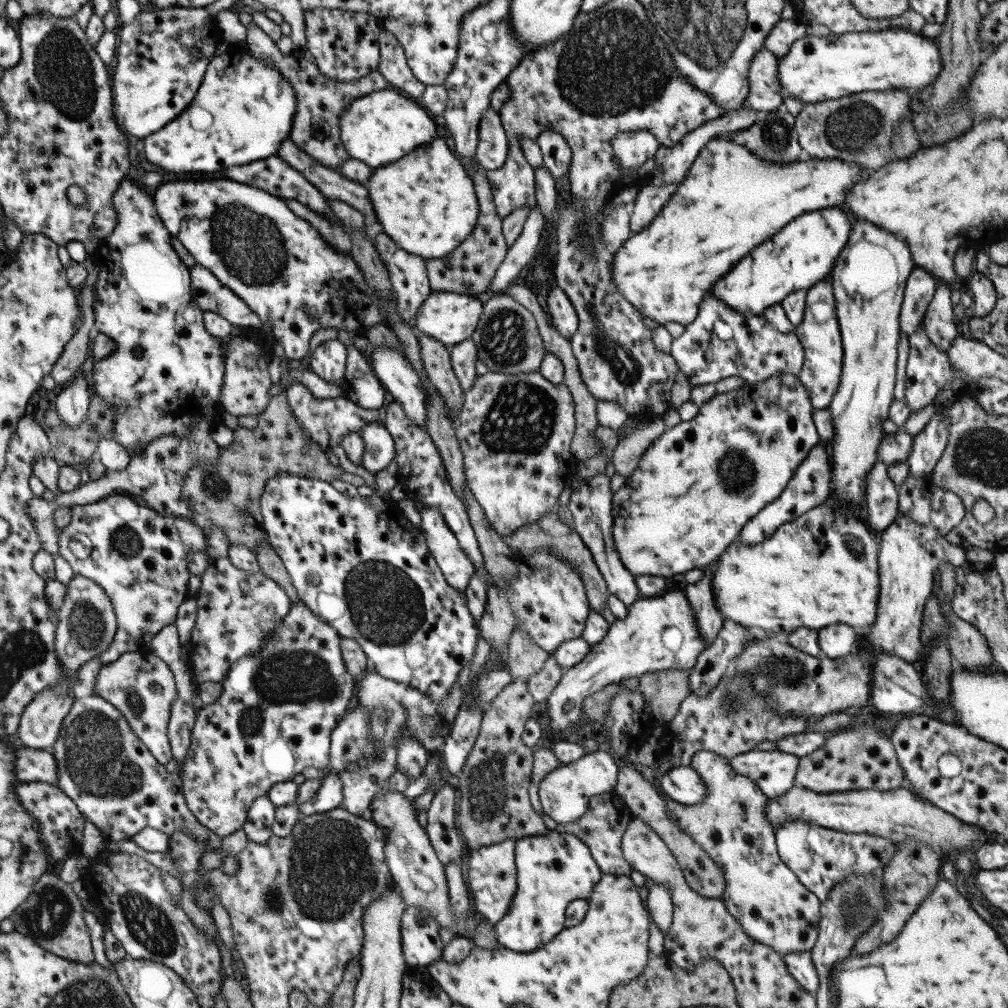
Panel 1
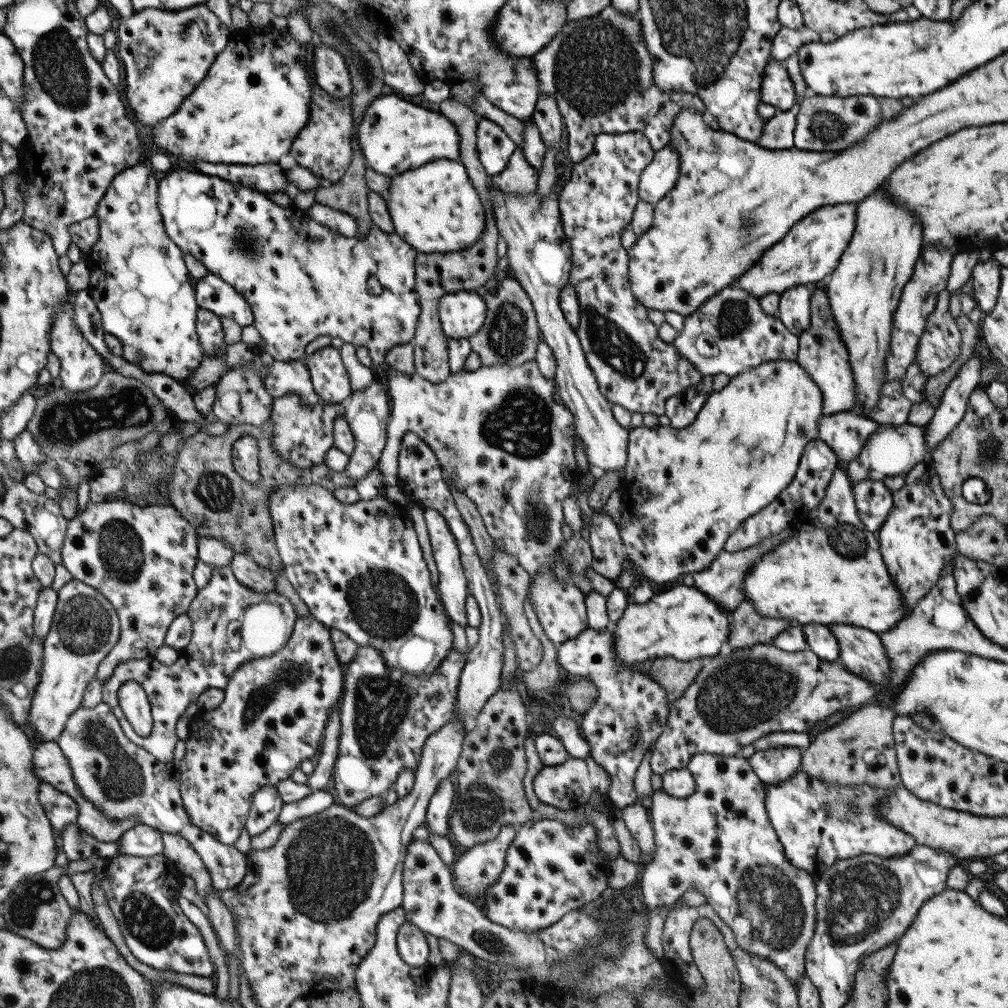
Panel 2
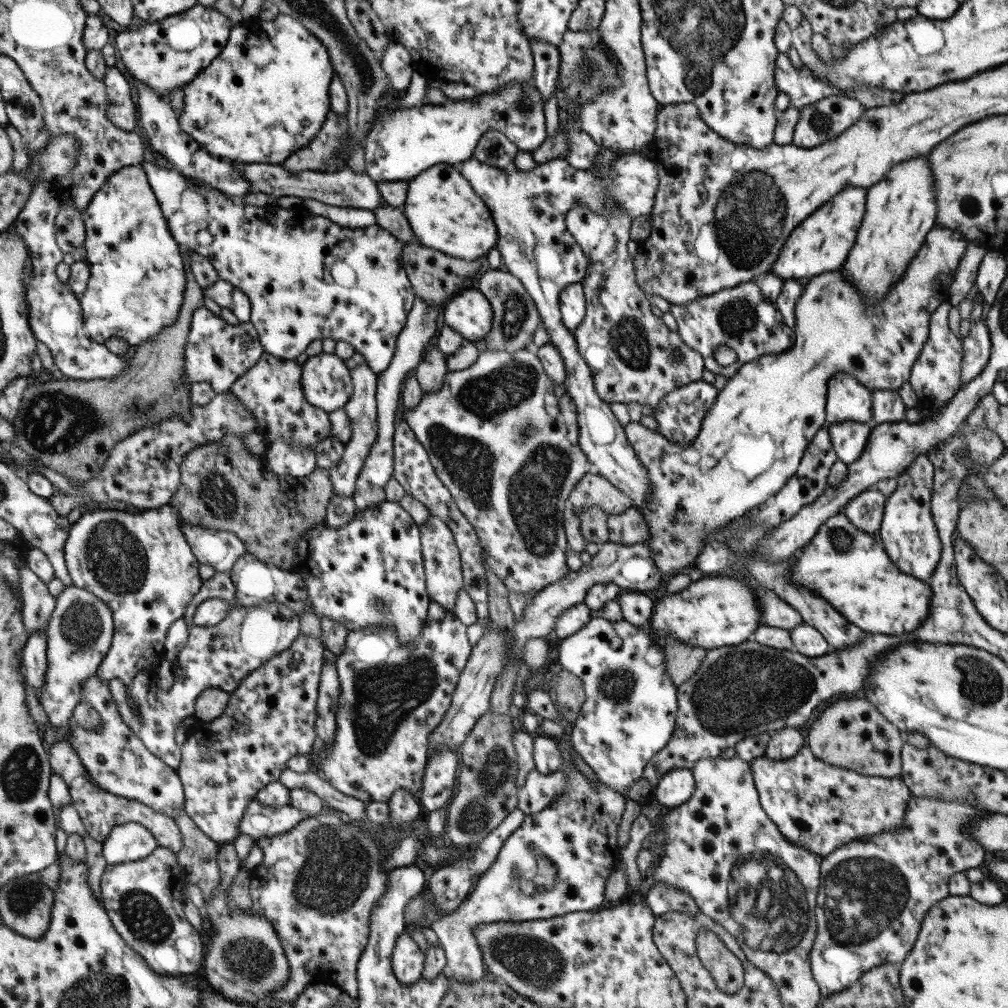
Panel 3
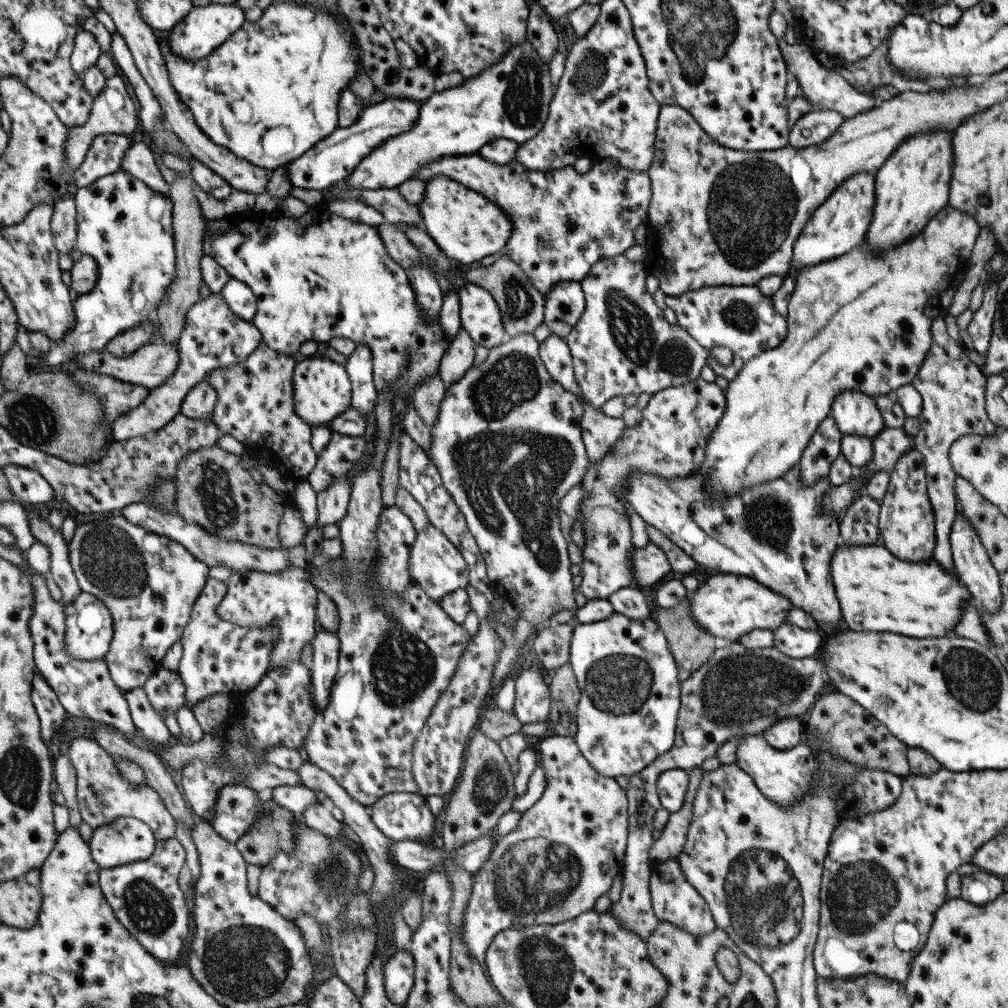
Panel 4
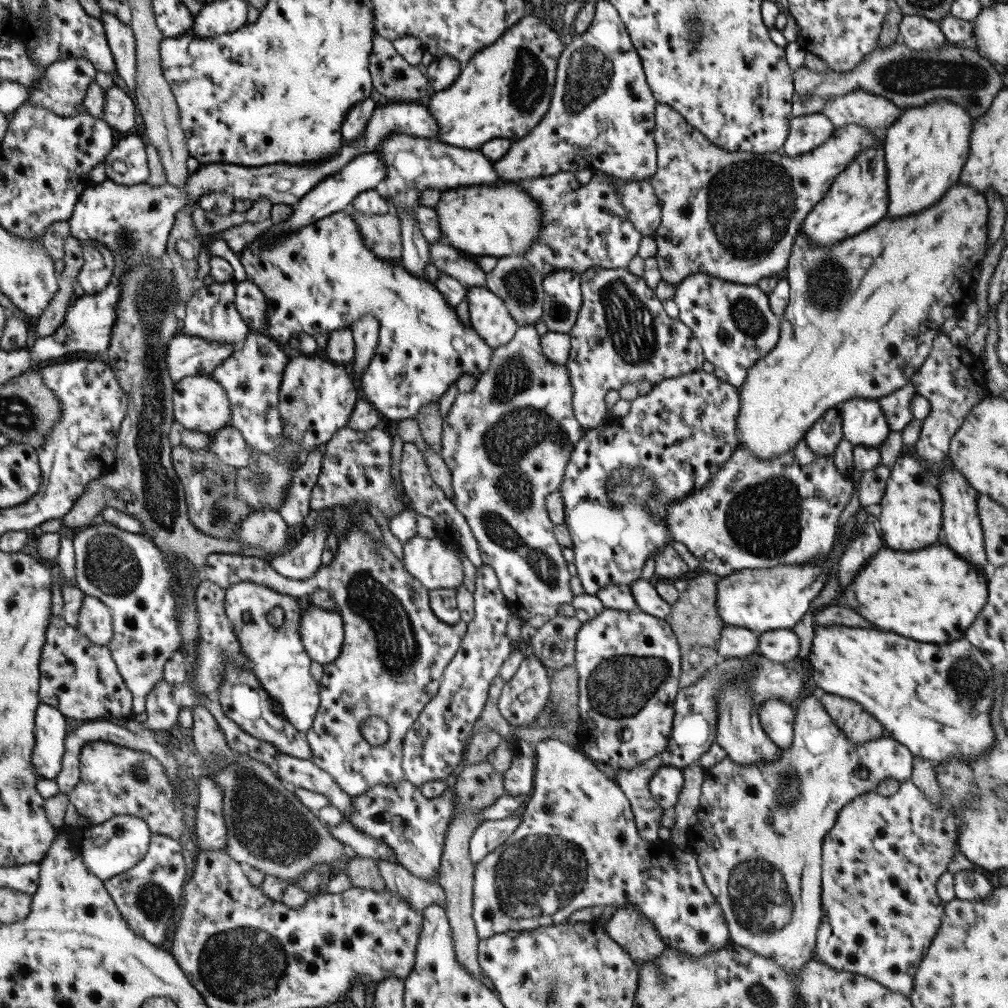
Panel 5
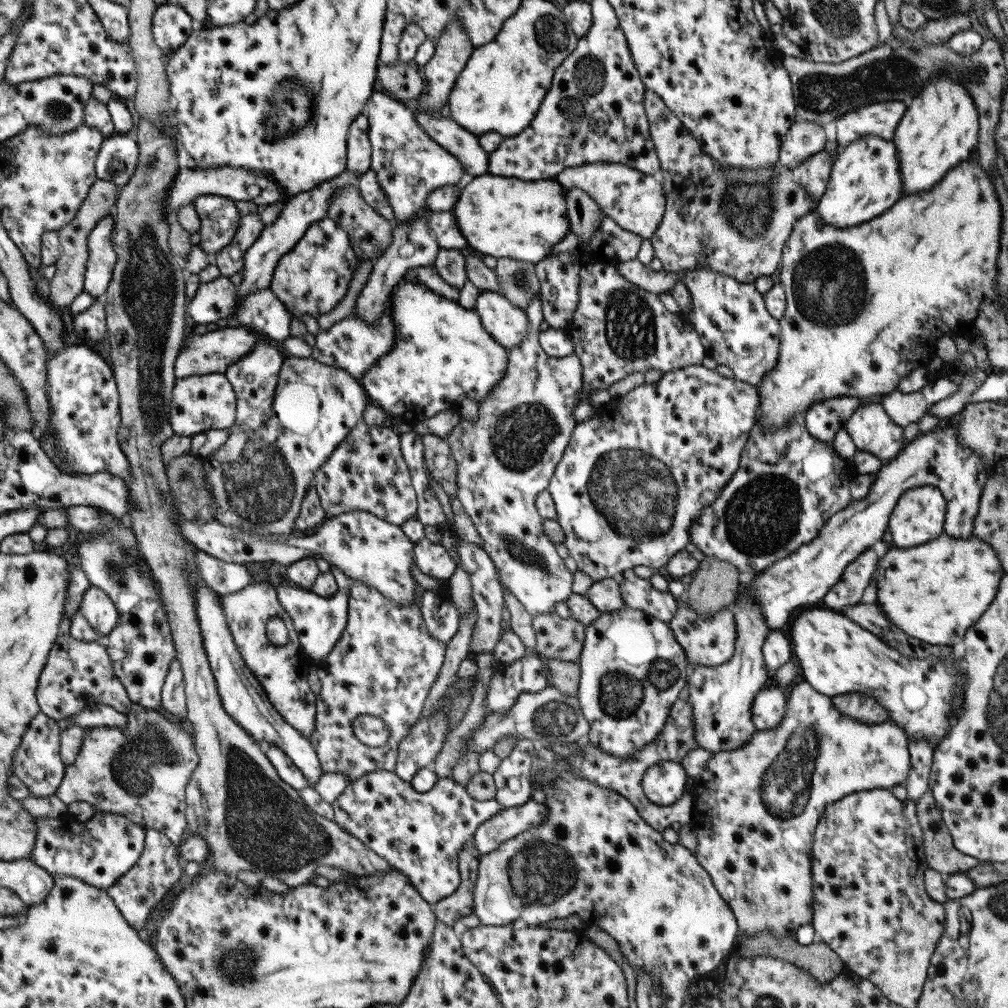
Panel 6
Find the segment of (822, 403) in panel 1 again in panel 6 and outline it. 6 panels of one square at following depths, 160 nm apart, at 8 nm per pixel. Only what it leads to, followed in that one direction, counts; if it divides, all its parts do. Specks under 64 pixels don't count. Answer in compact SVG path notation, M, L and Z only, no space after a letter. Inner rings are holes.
M880 403L862 404L842 427L857 451L872 454L883 462L902 449L903 428L890 421Z

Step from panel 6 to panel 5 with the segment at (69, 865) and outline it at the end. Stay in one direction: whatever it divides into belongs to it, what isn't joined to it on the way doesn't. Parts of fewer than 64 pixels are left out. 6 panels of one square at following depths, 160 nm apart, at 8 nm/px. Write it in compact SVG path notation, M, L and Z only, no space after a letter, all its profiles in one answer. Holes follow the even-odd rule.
M117 815L99 824L89 824L87 828L68 828L69 842L79 848L79 855L87 871L99 880L105 881L116 874L129 870L144 858L149 844L150 829L136 816Z

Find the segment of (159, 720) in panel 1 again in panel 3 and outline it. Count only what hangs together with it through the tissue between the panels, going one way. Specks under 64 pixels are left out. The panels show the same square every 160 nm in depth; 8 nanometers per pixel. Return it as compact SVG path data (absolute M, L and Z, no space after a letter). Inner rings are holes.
M214 571L209 579L202 582L200 590L187 604L182 620L187 627L187 641L177 654L175 678L167 691L159 688L156 675L148 675L145 670L138 672L128 685L117 678L108 681L111 698L121 720L131 727L151 754L173 769L179 766L180 761L180 747L175 743L173 730L185 718L194 715L194 700L199 693L205 688L220 688L231 693L251 670L289 649L300 634L298 616L288 606L277 603L265 603L259 607L235 605L234 587L228 571ZM208 600L223 602L229 615L213 626L197 626L193 623L196 607ZM130 704L137 707L137 714Z

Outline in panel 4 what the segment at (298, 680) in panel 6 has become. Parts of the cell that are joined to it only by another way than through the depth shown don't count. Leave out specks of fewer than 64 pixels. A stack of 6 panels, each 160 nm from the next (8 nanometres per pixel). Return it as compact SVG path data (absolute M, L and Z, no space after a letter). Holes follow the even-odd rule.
M286 568L279 573L236 570L227 578L227 592L215 610L217 618L243 628L276 628L268 670L280 668L286 660L297 662L300 653L316 634L316 594L309 585L306 569Z

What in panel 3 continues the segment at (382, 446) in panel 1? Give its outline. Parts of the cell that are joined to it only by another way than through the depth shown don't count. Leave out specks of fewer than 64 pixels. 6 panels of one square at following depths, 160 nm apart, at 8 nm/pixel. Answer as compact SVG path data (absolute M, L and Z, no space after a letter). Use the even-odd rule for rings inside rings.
M359 364L349 370L352 391L347 402L342 409L347 414L347 418L351 421L352 429L349 440L344 444L344 451L341 458L328 468L328 477L332 486L332 495L351 496L354 491L354 482L358 470L363 464L364 458L367 456L372 442L376 437L376 375L365 364Z

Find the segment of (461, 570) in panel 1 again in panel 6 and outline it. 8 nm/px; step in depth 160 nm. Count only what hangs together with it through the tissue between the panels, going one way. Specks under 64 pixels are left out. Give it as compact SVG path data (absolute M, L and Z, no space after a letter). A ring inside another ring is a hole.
M425 537L413 545L413 558L421 573L436 580L448 580L457 565L443 546Z

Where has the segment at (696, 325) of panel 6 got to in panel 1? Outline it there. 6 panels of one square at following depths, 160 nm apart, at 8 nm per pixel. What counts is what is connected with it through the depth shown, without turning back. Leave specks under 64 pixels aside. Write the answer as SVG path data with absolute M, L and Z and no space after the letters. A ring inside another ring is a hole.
M708 295L699 303L695 318L679 336L672 338L669 353L692 387L713 384L730 376L747 382L761 382L779 374L795 376L803 366L804 357L801 343L792 332L779 332L762 315L741 314Z

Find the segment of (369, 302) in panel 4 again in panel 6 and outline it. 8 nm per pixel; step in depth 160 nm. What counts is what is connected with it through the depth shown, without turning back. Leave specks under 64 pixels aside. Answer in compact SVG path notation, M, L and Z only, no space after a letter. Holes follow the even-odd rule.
M325 216L310 225L303 237L276 262L269 286L291 316L298 319L304 314L316 319L337 305L345 296L349 280L359 262L349 246L347 232L334 220ZM403 278L394 286L393 291L391 291L391 297L389 297L389 308L392 312L392 325L396 330L394 334L394 347L391 352L384 354L381 359L378 359L375 364L371 365L370 368L365 371L365 375L358 380L359 384L363 387L365 394L369 400L377 402L377 406L382 408L385 412L388 412L397 421L404 420L406 423L412 426L416 425L418 422L425 420L427 417L433 416L442 410L451 410L455 408L458 410L459 402L463 398L471 398L475 402L479 403L482 398L489 396L491 389L494 388L496 384L502 379L503 371L507 367L507 355L508 349L503 348L498 342L495 342L494 338L483 328L480 323L480 318L478 314L473 309L466 309L459 306L456 301L447 300L441 297L435 292L431 292L424 284L419 284L418 282L407 282Z

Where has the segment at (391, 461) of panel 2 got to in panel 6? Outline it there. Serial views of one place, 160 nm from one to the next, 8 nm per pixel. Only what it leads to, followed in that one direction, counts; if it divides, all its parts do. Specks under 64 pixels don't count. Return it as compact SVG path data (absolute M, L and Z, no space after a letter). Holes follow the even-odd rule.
M539 290L539 295L531 297L527 306L524 308L528 322L527 336L517 346L508 349L508 363L507 367L505 367L505 371L503 371L503 377L501 377L502 379L498 384L491 389L489 396L482 398L482 401L478 403L477 419L475 422L471 423L471 421L465 421L465 419L461 418L451 429L450 434L445 438L445 441L450 448L451 458L454 459L456 464L456 497L462 504L467 516L471 519L478 536L481 537L481 540L483 541L482 546L479 547L481 547L492 560L492 563L497 570L498 579L502 588L507 588L507 592L515 597L515 600L523 606L523 609L529 616L531 616L531 618L535 618L535 616L539 616L539 614L554 613L555 604L557 604L557 602L565 603L566 598L572 594L572 574L565 565L563 565L563 559L556 553L554 543L552 543L542 531L543 518L537 514L534 507L534 500L535 495L538 492L541 492L548 487L548 480L551 478L555 465L561 458L565 446L567 446L573 427L577 423L574 419L575 405L579 402L579 399L582 396L581 363L579 362L579 359L573 353L568 354L566 357L547 356L538 343L537 335L540 333L539 324L541 324L542 321L541 309L542 296L541 290Z

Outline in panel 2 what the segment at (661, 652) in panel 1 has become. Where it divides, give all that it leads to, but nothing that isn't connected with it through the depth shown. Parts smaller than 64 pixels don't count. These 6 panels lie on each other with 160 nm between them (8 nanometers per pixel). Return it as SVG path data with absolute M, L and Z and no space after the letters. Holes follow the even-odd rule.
M675 586L660 594L655 594L647 603L629 603L617 623L611 627L611 642L613 642L613 656L622 663L636 666L641 662L656 658L673 657L680 661L700 658L702 661L717 655L719 649L727 643L730 633L730 612L723 612L711 598L705 596L689 586Z

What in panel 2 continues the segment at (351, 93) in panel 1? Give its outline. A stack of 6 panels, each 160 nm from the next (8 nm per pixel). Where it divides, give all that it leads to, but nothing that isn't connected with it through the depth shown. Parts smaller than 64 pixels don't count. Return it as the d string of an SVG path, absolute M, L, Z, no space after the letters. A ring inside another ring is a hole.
M312 80L309 118L293 139L288 154L298 166L309 170L315 177L334 182L345 174L351 163L351 94L333 99Z

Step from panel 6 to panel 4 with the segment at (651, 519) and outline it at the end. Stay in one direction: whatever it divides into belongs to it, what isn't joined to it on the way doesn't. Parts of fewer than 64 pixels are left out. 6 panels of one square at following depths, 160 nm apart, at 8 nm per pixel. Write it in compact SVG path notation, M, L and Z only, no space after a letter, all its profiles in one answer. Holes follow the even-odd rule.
M695 378L684 382L681 386L668 386L659 392L654 392L647 404L640 410L641 420L633 427L625 427L619 438L610 445L612 451L607 451L598 463L589 463L580 478L580 487L584 492L579 514L582 522L584 543L581 547L581 584L579 591L587 600L607 600L609 594L626 587L633 587L633 574L630 567L630 554L634 546L631 544L631 530L627 512L619 502L622 494L622 484L628 472L639 468L641 472L650 472L663 478L685 478L698 470L704 461L705 445L711 433L716 429L725 408L724 390L714 382Z

